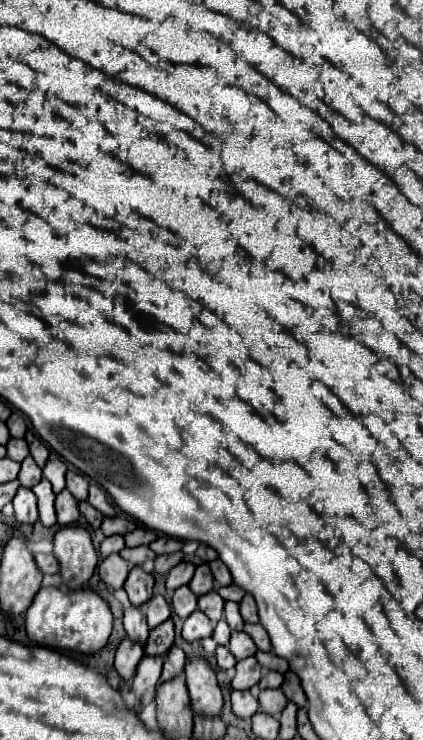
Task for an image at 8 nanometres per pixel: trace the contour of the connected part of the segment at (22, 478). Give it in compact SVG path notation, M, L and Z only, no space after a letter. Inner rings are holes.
M27 456L21 462L21 472L19 472L19 482L23 488L33 488L41 480L41 468L35 464L31 456Z

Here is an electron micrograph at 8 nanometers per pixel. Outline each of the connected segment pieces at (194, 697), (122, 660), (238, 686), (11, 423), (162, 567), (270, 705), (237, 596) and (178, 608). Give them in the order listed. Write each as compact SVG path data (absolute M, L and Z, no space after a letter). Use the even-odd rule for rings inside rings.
M189 658L185 664L185 678L193 712L201 716L219 716L223 708L223 694L207 660Z
M125 638L119 648L117 648L117 654L115 654L115 670L117 674L129 682L135 674L135 668L139 664L139 660L145 656L143 652L143 646L139 642L131 642L129 638Z
M249 656L245 660L239 660L237 666L235 666L235 670L237 670L237 674L235 674L233 682L231 682L233 690L249 690L261 678L261 666L255 660L255 656Z
M13 412L13 414L11 414L11 418L7 420L7 426L9 426L9 430L11 430L11 436L13 436L13 438L23 438L23 436L25 436L25 432L27 432L25 420L23 420L23 416L21 416L19 412Z
M165 554L165 556L157 556L155 558L155 572L157 574L167 574L173 566L177 566L183 560L183 554Z
M279 688L277 690L261 690L259 692L259 706L261 706L261 712L267 712L267 714L279 718L283 708L287 706L287 698Z
M231 584L231 586L225 586L225 588L217 588L219 596L223 600L231 600L231 602L241 602L241 598L245 596L245 590L239 588L237 584Z
M183 586L183 588L175 590L173 610L181 620L185 620L193 610L197 610L197 596L189 590L189 586Z

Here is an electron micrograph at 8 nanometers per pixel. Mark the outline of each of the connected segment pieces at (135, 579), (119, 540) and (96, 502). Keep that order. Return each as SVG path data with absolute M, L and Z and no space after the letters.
M135 566L125 580L125 592L129 594L131 604L143 606L153 596L153 584L153 576L147 574L141 566Z
M109 536L109 538L105 538L103 542L101 542L101 548L99 548L99 552L101 552L101 558L105 558L105 556L109 556L109 554L117 554L117 552L121 552L125 548L125 540L123 540L123 536Z
M93 484L93 486L89 488L89 498L87 498L87 502L89 502L93 508L97 508L103 516L115 516L115 508L109 504L105 492L103 492L97 484Z

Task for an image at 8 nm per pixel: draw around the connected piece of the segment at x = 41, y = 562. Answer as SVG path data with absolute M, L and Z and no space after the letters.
M35 554L35 562L43 574L57 574L59 564L53 554Z

